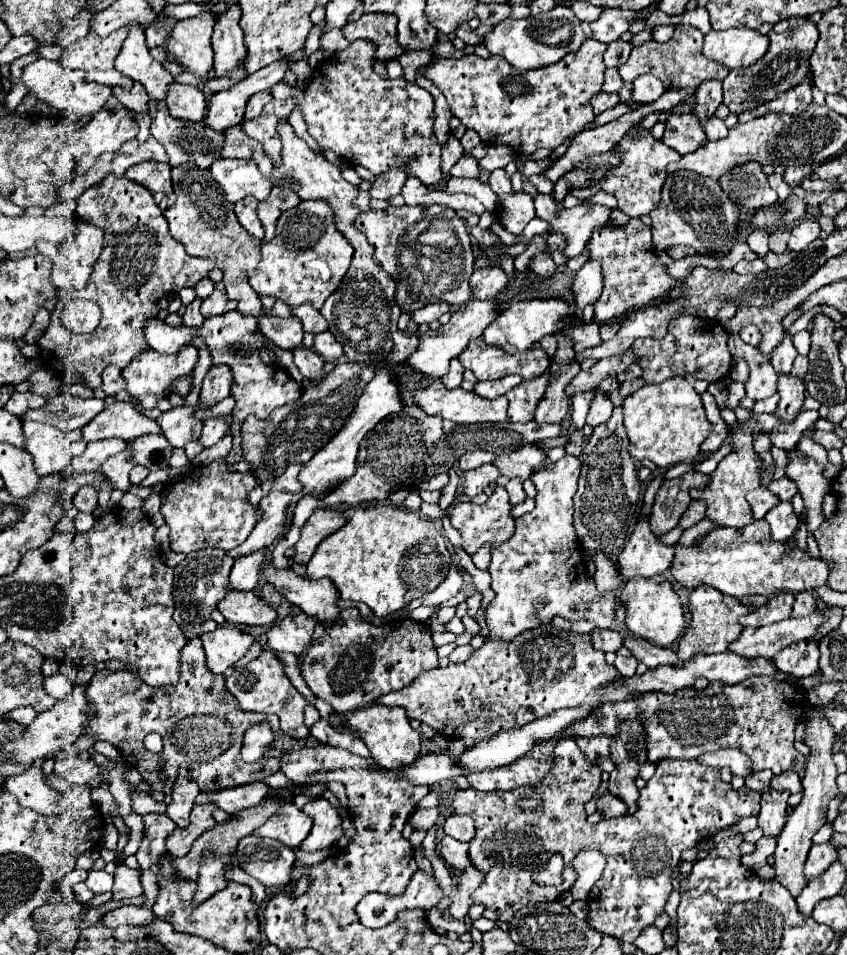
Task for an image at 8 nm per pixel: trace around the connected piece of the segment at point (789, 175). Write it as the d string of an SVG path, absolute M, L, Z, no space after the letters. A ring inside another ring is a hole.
M802 165L802 167L788 167L788 169L784 171L784 181L786 181L788 185L796 187L796 185L800 185L800 181L806 179L808 175L810 175L810 167L808 167L808 165Z

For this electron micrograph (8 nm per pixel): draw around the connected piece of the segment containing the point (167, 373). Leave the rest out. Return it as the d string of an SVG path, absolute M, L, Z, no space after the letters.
M184 347L176 355L162 355L154 349L144 351L138 355L126 369L122 369L124 379L128 381L128 393L134 397L134 401L146 409L156 407L160 399L164 399L164 391L174 387L174 381L182 375L190 375L198 363L198 349L196 347Z

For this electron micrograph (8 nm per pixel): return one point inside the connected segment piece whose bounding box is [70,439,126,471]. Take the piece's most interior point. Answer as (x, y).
(97, 452)

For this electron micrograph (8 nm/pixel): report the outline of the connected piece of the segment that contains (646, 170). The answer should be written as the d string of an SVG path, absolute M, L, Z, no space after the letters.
M634 127L618 145L616 145L616 155L622 159L620 167L612 169L606 175L606 181L596 185L594 189L574 189L572 195L582 199L588 199L594 195L598 189L604 189L606 193L612 193L618 199L618 209L626 213L628 217L642 217L648 215L654 207L660 203L660 189L666 179L666 167L674 161L680 159L680 155L666 147L662 141L656 141L650 131L644 131L642 127Z

